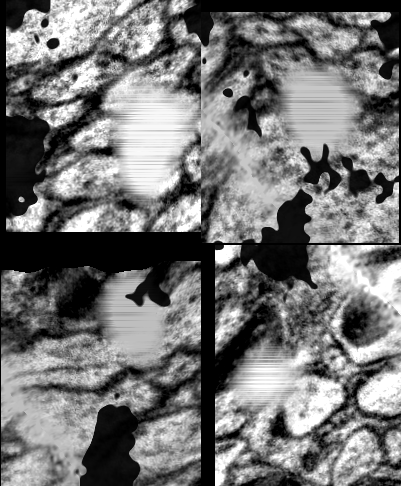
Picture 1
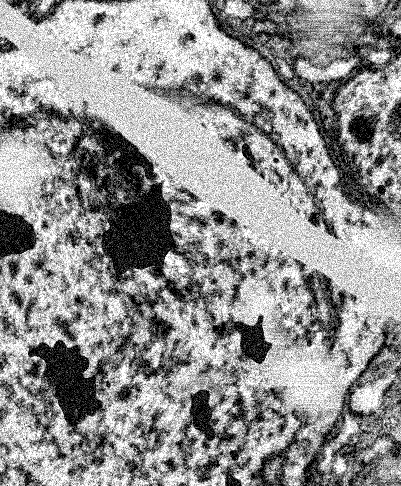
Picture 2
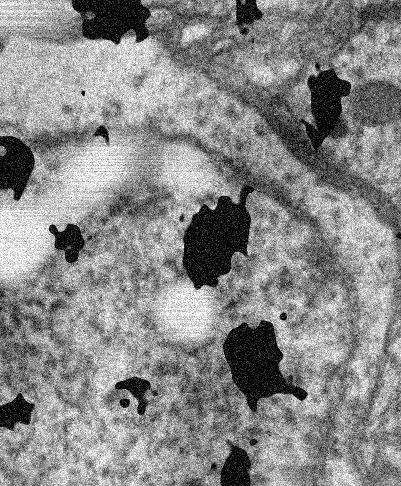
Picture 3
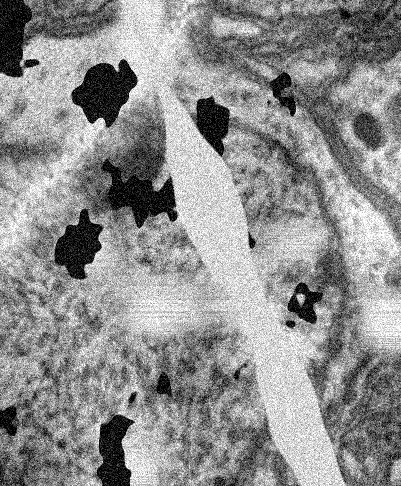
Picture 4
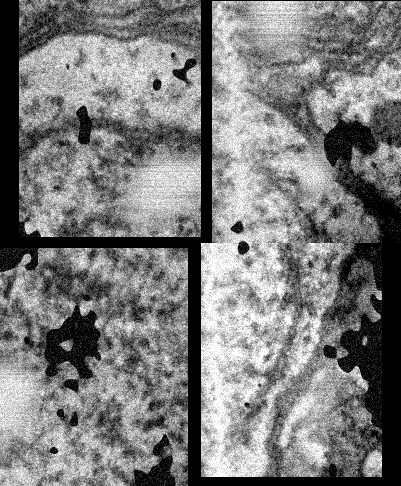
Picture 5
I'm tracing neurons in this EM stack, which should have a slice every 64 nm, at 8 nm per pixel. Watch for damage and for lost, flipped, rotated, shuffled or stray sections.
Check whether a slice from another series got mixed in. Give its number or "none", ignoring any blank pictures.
1

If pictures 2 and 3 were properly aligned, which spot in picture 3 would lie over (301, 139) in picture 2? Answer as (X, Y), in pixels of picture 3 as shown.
(265, 152)

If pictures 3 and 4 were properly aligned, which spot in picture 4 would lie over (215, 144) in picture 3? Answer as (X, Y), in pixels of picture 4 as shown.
(268, 129)

